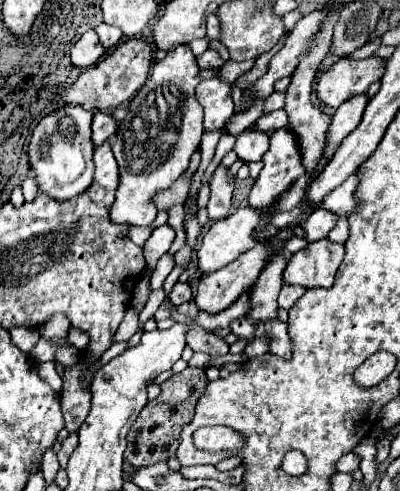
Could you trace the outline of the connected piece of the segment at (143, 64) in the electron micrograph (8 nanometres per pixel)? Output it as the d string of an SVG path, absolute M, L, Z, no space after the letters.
M132 37L123 41L115 51L107 53L97 67L79 75L79 79L63 91L63 99L67 103L79 103L85 109L113 111L117 105L131 99L141 85L145 85L149 69L153 63L153 49L143 38Z

